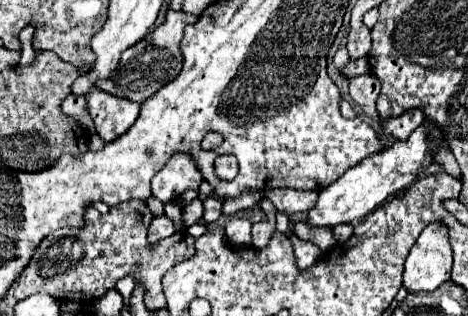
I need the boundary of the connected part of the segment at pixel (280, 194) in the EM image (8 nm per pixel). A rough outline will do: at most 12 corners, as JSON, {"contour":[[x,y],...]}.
{"contour":[[268,189],[278,213],[310,211],[318,191]]}

